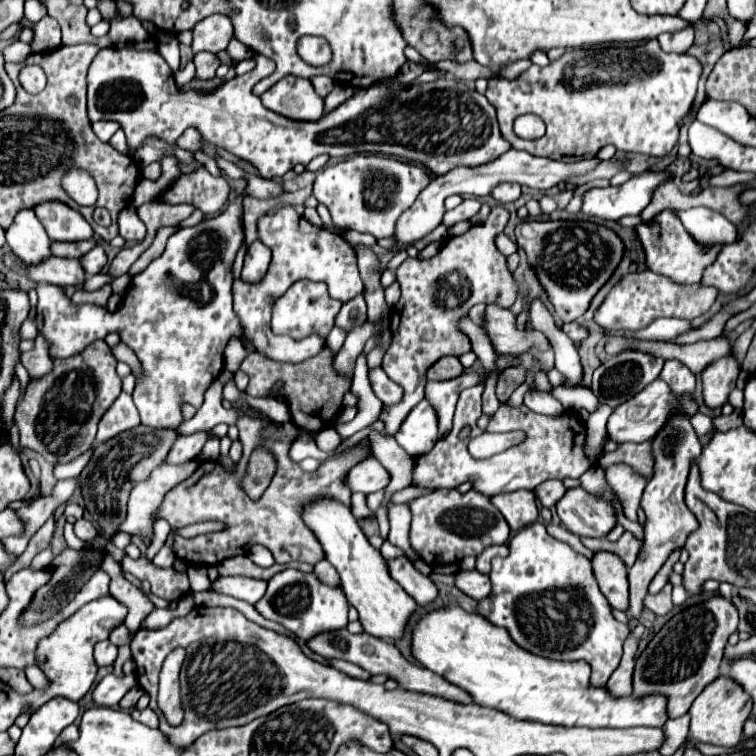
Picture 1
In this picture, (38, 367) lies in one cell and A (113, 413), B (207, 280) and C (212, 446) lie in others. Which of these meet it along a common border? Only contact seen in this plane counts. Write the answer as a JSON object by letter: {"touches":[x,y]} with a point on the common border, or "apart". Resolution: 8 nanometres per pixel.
{"A":"apart","B":{"touches":[48,343]},"C":"apart"}

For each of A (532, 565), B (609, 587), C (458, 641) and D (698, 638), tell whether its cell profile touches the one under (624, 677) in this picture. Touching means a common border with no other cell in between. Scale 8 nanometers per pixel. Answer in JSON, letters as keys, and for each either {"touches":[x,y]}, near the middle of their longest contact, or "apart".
{"A":{"touches":[620,658]},"B":"apart","C":{"touches":[615,696]},"D":{"touches":[631,675]}}

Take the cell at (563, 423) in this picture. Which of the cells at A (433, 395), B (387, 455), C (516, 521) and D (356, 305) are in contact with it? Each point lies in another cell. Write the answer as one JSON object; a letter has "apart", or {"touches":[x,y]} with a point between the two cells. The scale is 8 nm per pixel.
{"A":{"touches":[455,406]},"B":{"touches":[413,470]},"C":{"touches":[511,491]},"D":"apart"}

